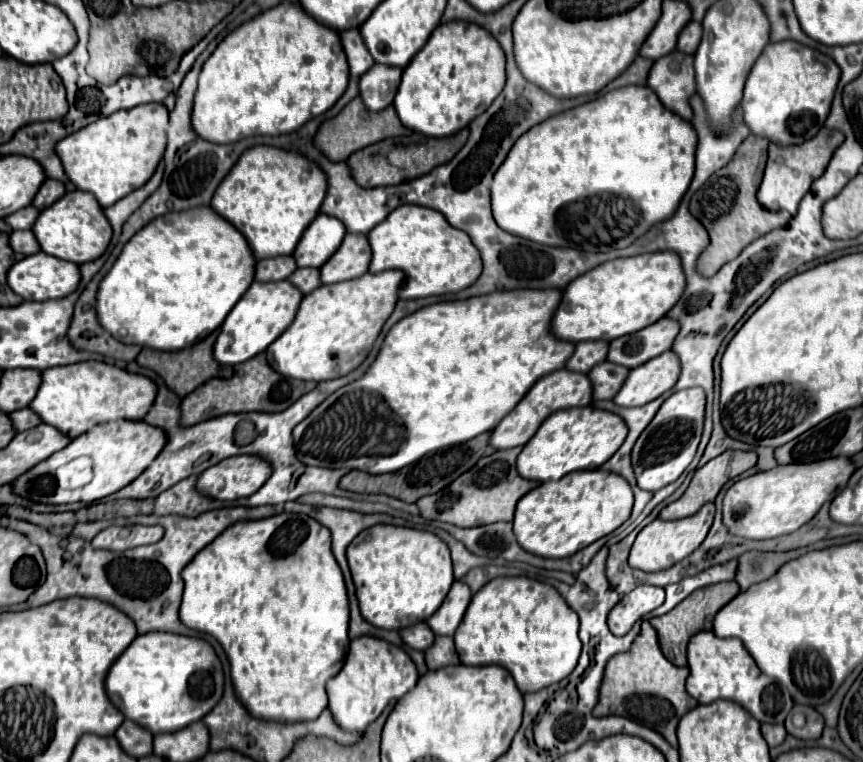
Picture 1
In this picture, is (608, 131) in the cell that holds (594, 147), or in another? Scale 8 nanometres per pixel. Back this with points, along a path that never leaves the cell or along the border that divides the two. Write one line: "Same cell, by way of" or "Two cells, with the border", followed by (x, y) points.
Same cell, by way of (596, 150)

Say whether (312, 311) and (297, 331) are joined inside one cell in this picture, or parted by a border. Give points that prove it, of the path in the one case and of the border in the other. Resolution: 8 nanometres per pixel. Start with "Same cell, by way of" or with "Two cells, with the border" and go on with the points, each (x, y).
Same cell, by way of (306, 331)

